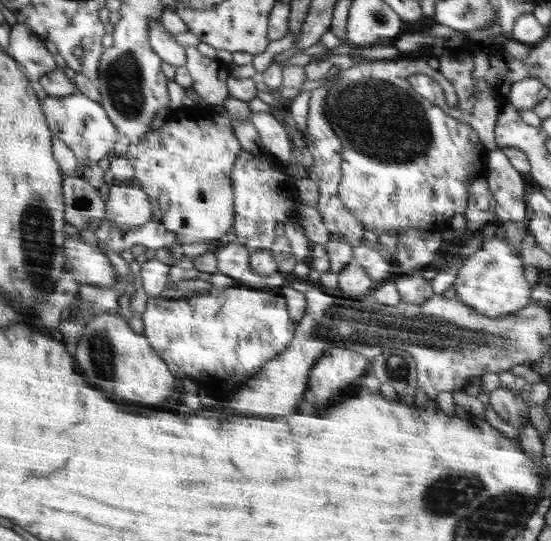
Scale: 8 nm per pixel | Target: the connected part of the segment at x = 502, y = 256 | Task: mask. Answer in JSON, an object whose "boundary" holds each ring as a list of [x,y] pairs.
{"boundary":[[[495,236],[483,242],[482,246],[464,260],[454,282],[455,296],[467,306],[473,307],[473,310],[479,314],[484,314],[489,318],[508,316],[530,303],[531,286],[523,270],[525,268],[517,252],[511,248],[510,244],[505,244],[503,240]]]}

